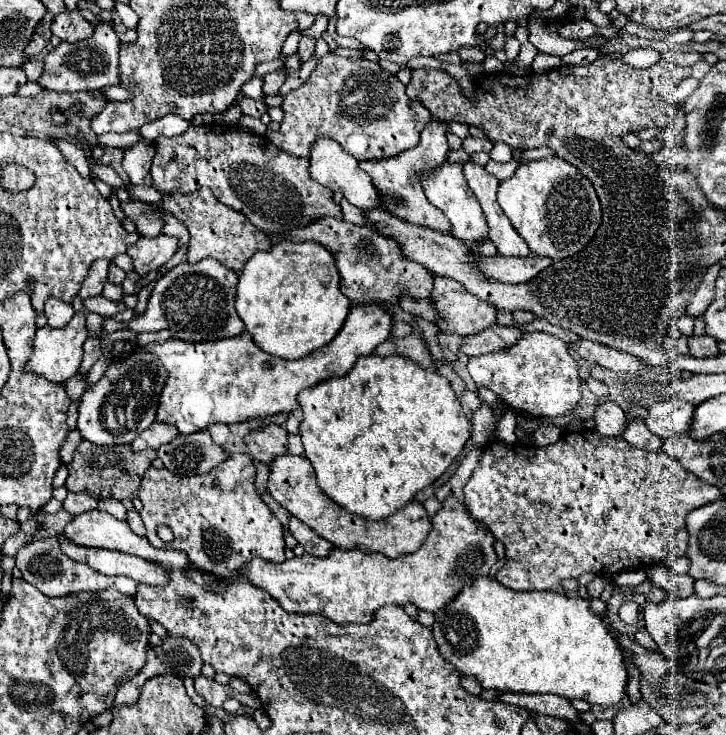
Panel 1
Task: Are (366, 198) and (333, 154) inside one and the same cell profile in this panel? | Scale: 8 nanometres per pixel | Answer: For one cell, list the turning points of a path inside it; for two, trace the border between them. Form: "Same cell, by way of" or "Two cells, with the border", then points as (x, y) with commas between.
Same cell, by way of (349, 177)

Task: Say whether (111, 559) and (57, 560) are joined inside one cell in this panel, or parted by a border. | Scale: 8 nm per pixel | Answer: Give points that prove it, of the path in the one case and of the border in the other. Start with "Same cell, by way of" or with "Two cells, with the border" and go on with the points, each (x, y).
Two cells, with the border (57, 537), (63, 551), (72, 560), (83, 562), (90, 566), (90, 568), (108, 576), (122, 575), (132, 578), (133, 581), (137, 582), (137, 585)

